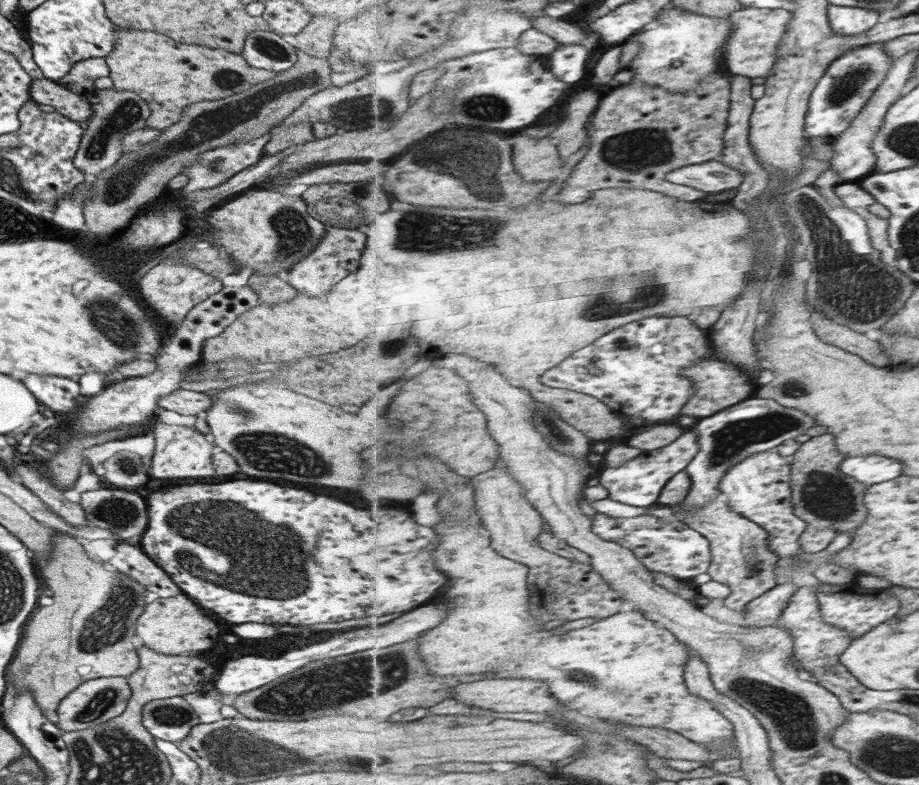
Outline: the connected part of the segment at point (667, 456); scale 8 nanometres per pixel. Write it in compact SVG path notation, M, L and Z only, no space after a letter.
M685 432L673 444L665 448L637 456L635 460L624 462L617 468L601 469L601 484L610 492L610 498L631 506L650 507L658 502L667 483L681 471L690 466L700 451L697 432Z

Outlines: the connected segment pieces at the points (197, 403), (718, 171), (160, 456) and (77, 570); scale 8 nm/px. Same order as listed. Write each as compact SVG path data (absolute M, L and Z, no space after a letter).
M179 388L169 394L160 396L156 400L156 406L184 416L205 414L210 404L209 394Z
M707 161L699 164L690 164L667 175L667 180L691 186L708 193L723 192L732 188L739 188L745 180L744 172L735 170L725 161Z
M157 421L149 436L153 440L153 448L148 477L171 480L171 482L181 482L181 480L187 482L187 478L201 480L201 478L213 476L214 470L210 459L213 446L207 440L207 435L191 427L175 426Z
M56 533L52 538L52 550L48 558L39 558L39 578L47 586L47 592L53 599L49 606L32 611L22 636L7 666L9 674L14 674L17 684L16 694L25 689L32 694L40 711L51 712L64 696L67 696L77 685L91 679L105 679L118 676L128 677L138 666L138 656L133 643L134 622L146 605L143 601L145 589L137 581L119 571L109 571L103 564L87 557L83 547L74 538L65 533Z

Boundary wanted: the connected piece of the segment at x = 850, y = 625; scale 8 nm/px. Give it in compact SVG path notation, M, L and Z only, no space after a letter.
M859 582L851 585L848 583L822 583L821 590L818 591L818 599L823 618L829 624L848 630L852 636L852 642L874 630L880 624L887 623L897 617L903 608L896 592L889 592L887 589L861 587Z

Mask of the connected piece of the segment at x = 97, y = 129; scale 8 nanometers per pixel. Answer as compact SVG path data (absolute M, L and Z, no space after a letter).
M94 89L88 95L87 101L92 113L86 123L72 163L86 177L93 178L99 171L105 170L120 157L122 153L120 140L123 136L146 126L146 118L150 110L147 103L131 91Z

